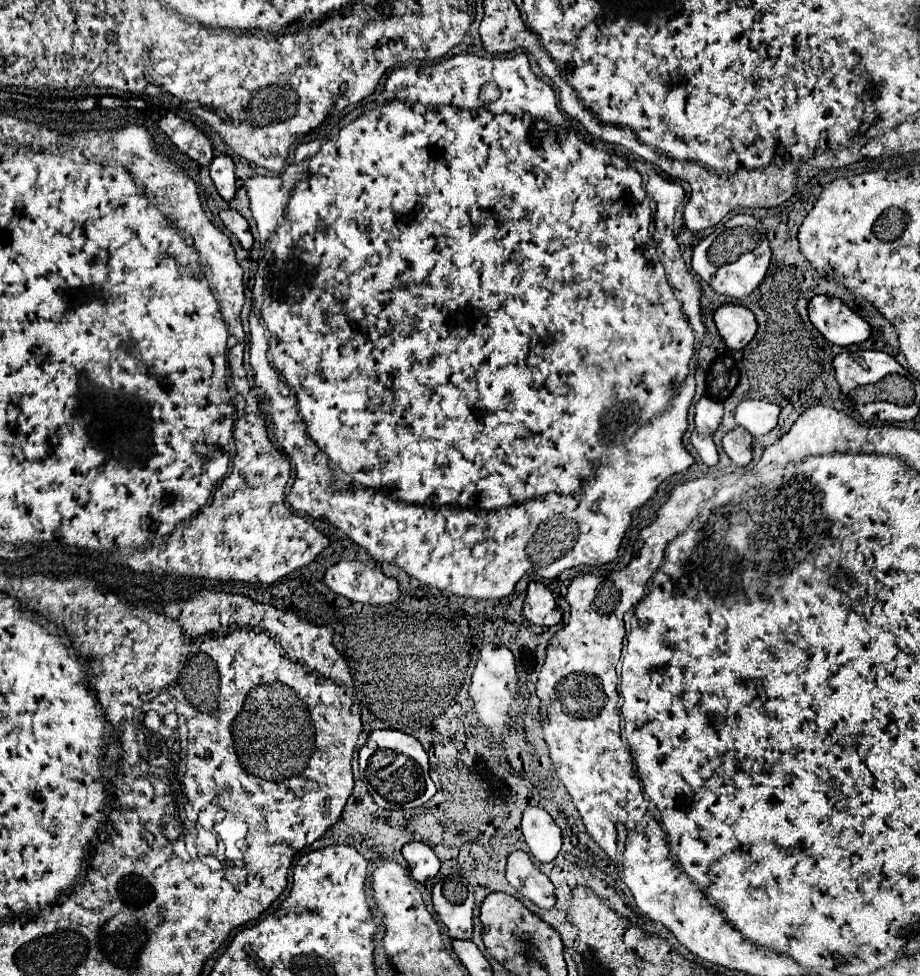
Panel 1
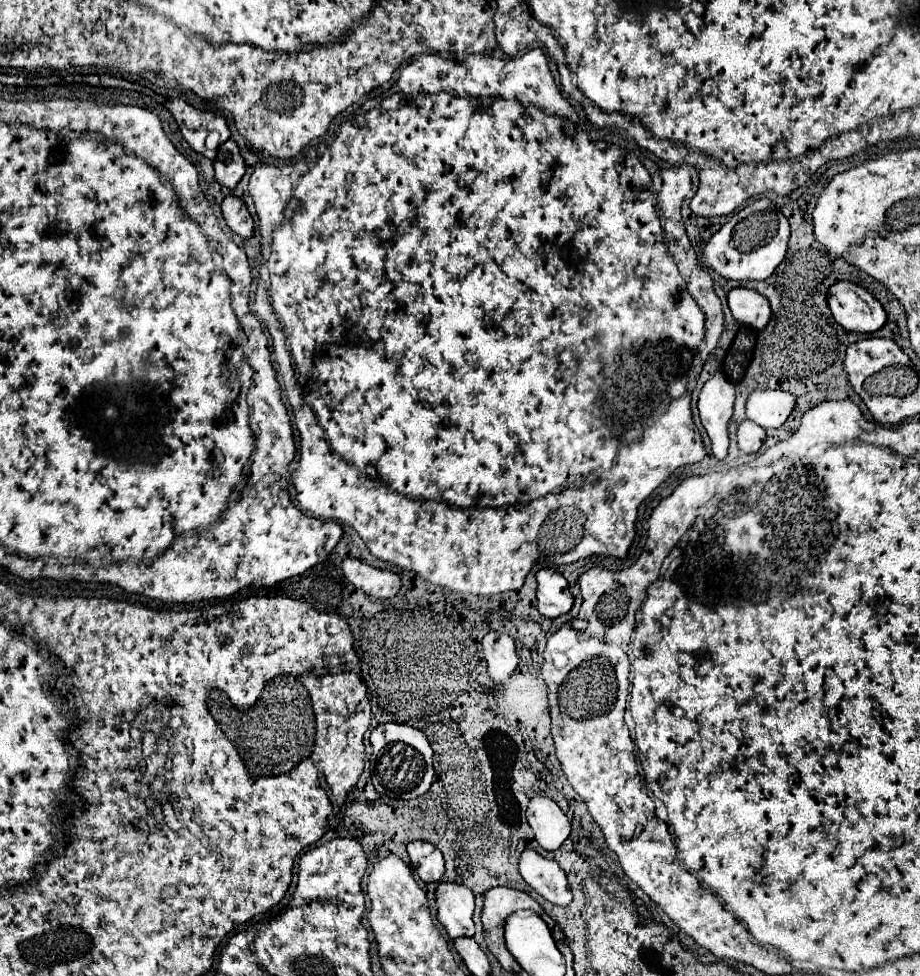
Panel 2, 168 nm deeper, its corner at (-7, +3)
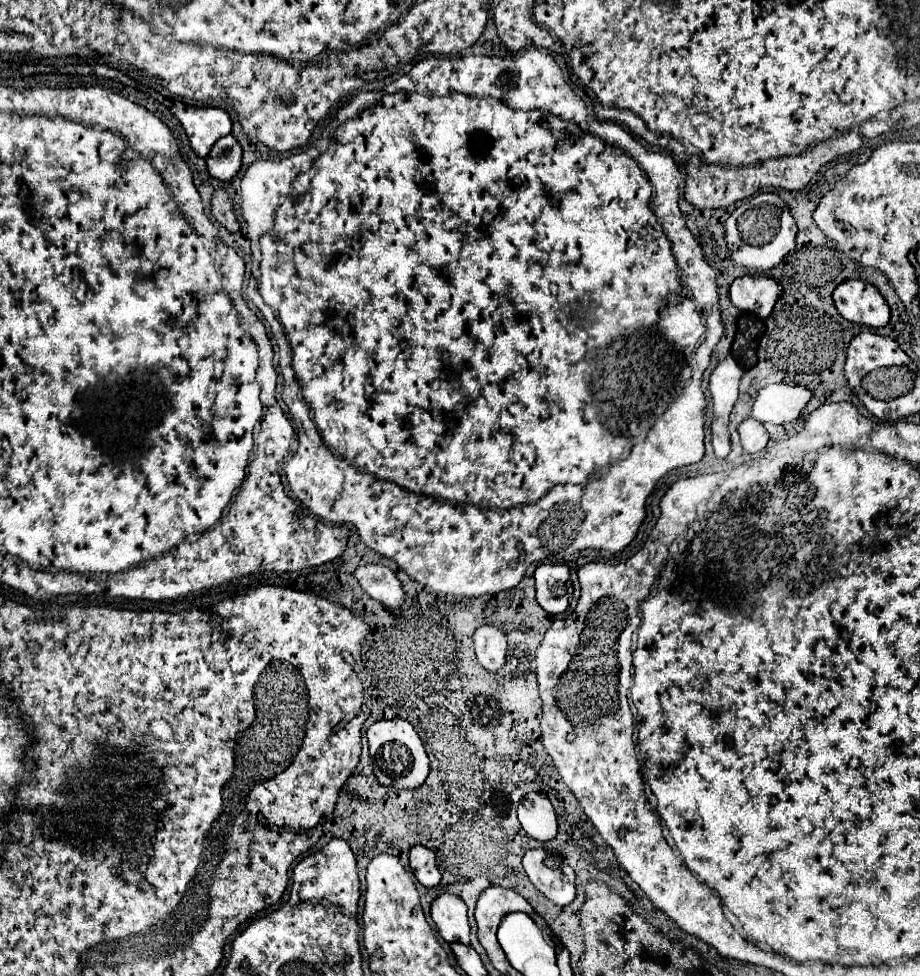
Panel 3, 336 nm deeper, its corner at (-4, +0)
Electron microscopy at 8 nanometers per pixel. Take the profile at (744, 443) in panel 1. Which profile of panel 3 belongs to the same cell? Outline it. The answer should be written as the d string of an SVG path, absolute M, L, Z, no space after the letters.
M746 418L744 422L738 424L738 434L740 434L744 450L750 454L764 450L766 442L768 442L766 428L758 420L752 420L752 418Z

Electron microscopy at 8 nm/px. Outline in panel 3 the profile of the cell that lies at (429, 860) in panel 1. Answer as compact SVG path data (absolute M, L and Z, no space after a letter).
M426 846L410 848L410 868L418 882L426 888L434 888L440 884L440 870L436 868L436 856Z

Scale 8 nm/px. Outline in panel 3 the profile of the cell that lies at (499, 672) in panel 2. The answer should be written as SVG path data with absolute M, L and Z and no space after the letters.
M480 626L474 632L474 652L486 670L498 670L506 660L506 634L496 626Z

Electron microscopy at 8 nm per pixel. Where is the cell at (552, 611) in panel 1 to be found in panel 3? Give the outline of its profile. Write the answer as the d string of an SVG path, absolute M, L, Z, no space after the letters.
M542 564L536 568L536 600L548 614L562 614L572 596L570 566Z

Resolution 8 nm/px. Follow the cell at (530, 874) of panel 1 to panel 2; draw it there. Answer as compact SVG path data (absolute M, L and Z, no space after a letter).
M527 849L519 857L519 873L527 885L531 885L543 899L553 905L569 905L571 889L563 869L551 861L541 857L537 851Z

